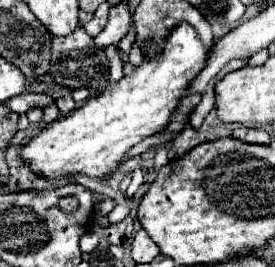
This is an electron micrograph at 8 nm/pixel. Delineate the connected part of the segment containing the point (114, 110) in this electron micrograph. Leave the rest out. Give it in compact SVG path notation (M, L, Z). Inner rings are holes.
M186 21L178 23L174 31L170 31L158 57L146 57L130 75L124 75L84 105L44 125L40 133L22 147L20 159L30 165L34 175L48 179L62 179L76 173L100 179L112 177L136 143L168 127L186 89L206 67L208 53L210 47L200 41L194 27Z

